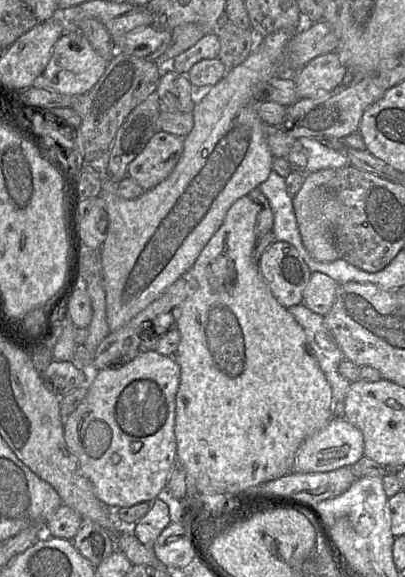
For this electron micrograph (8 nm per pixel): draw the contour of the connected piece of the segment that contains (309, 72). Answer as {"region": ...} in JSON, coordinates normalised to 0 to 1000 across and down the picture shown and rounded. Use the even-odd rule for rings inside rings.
{"region":[[[832,88],[773,101],[723,132],[738,172],[825,156],[847,144],[857,123]]]}

